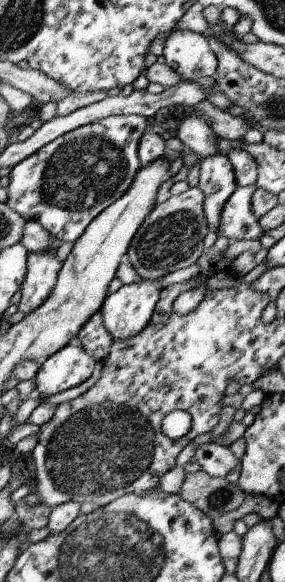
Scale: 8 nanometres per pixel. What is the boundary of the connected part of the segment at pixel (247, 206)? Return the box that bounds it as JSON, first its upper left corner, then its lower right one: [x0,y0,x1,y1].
[219,185,264,242]

